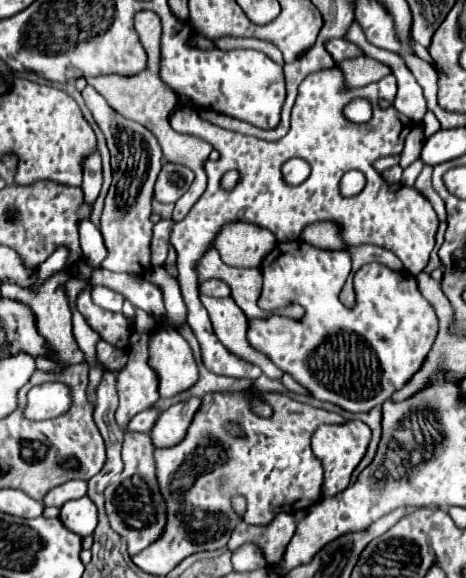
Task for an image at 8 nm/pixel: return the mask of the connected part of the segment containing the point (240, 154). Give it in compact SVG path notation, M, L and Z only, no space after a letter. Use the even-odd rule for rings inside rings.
M338 68L312 72L308 74L300 88L292 108L292 126L288 134L278 142L258 140L254 136L232 134L204 118L192 108L178 106L170 116L170 126L178 134L190 134L210 142L218 152L220 158L216 161L206 161L204 166L207 174L206 192L194 204L194 208L184 220L176 222L172 228L170 242L178 252L178 282L182 290L182 300L188 310L188 326L196 334L204 366L220 376L230 378L246 378L256 380L262 372L258 366L240 360L238 356L230 354L220 340L216 338L208 312L198 300L198 280L196 280L196 260L212 246L212 240L222 224L237 219L244 222L260 224L276 234L278 242L296 240L302 228L316 220L336 220L342 228L342 236L350 246L360 244L376 244L386 250L392 250L404 264L404 270L412 276L418 276L424 266L428 264L430 252L434 248L434 236L438 230L438 218L434 208L428 204L424 196L420 196L410 186L400 184L386 184L380 174L374 170L374 160L390 154L398 154L404 148L404 140L412 128L408 116L396 112L390 104L386 110L378 106L378 98L394 100L396 98L396 78L394 74L384 76L384 80L368 84L364 88L346 88L342 74ZM366 98L372 104L372 118L366 124L356 124L346 120L344 106L350 100ZM290 158L302 158L310 164L310 176L300 186L290 186L284 182L282 166ZM226 170L240 170L242 178L240 184L226 192L220 188L220 178ZM348 170L360 170L366 176L366 186L358 196L344 198L338 190L340 178Z

